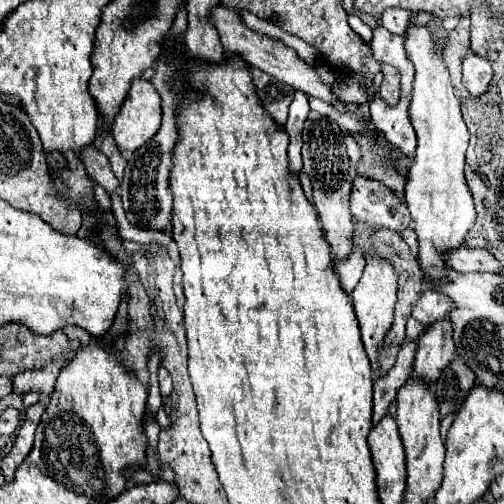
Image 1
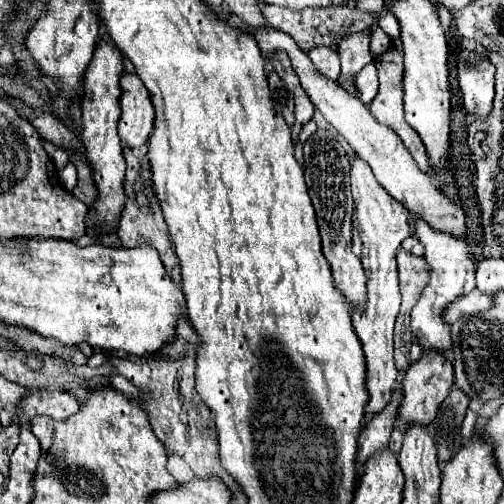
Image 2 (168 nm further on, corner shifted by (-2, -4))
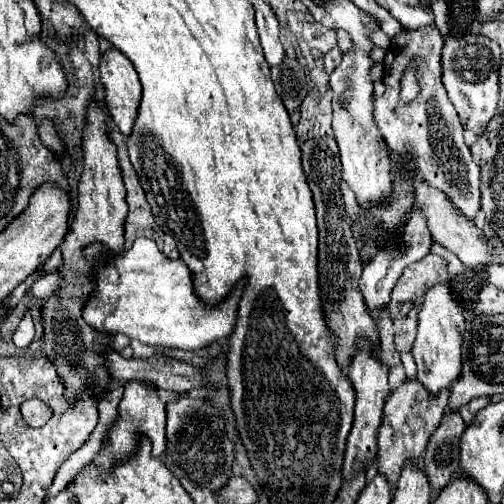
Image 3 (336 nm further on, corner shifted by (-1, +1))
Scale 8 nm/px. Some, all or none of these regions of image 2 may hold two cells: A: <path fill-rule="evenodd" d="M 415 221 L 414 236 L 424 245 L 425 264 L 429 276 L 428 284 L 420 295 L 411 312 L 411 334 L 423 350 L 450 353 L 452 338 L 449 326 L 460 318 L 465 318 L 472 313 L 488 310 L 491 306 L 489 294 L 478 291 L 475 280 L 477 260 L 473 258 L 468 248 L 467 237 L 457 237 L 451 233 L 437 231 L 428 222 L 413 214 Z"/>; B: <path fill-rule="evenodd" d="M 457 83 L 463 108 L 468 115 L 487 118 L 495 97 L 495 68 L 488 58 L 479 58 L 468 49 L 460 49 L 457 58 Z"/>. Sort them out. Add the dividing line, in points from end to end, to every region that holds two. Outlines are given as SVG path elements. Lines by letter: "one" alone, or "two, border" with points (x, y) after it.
A: two, border (476, 288), (474, 287), (469, 292), (457, 296), (440, 313), (441, 318), (448, 326)
B: one

